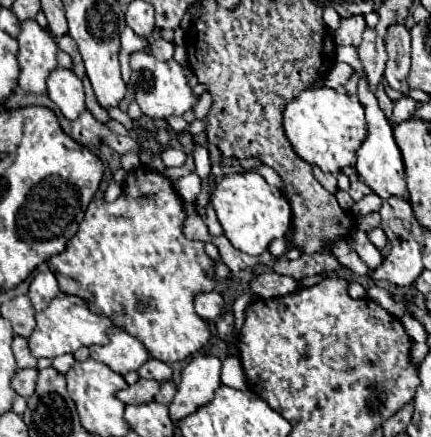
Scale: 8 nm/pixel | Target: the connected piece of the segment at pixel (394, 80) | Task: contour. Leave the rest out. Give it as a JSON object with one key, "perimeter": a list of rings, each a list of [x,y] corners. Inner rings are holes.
{"perimeter":[[[403,23],[387,29],[387,69],[385,81],[389,87],[407,95],[407,73],[411,65],[411,35]]]}

